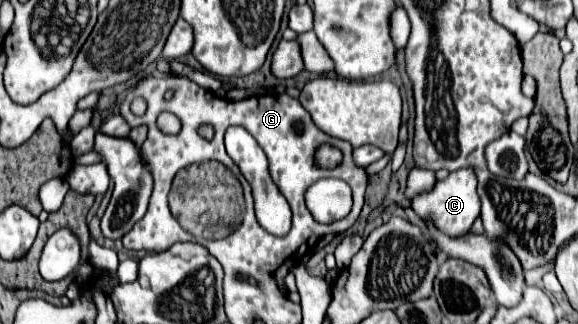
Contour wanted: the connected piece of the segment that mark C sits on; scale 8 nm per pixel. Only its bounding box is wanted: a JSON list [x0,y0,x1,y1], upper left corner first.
[411,168,481,238]

